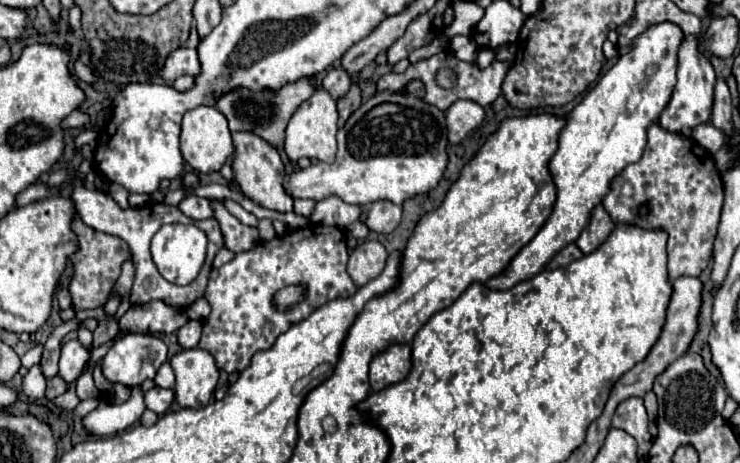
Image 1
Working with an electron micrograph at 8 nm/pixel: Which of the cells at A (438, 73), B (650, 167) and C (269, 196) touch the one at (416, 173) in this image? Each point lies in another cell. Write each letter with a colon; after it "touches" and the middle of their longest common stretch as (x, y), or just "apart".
A: touches (424, 92)
B: apart
C: touches (284, 187)

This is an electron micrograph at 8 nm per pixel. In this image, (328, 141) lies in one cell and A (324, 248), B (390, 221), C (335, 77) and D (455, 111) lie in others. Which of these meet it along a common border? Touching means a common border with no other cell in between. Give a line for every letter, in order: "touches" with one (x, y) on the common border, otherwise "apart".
A: apart
B: apart
C: touches (328, 94)
D: apart

